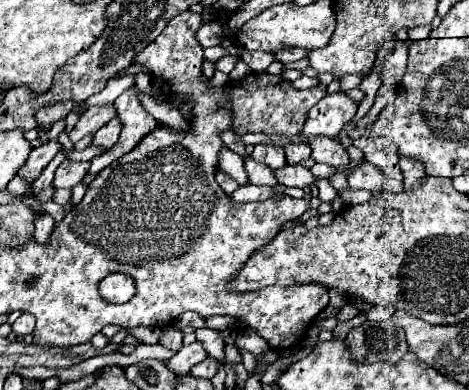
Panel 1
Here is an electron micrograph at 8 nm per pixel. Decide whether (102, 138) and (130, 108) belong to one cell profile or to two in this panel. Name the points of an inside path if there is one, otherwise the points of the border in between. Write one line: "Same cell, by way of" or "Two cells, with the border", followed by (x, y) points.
Two cells, with the border (105, 151), (112, 148), (119, 140), (123, 124), (117, 117)

